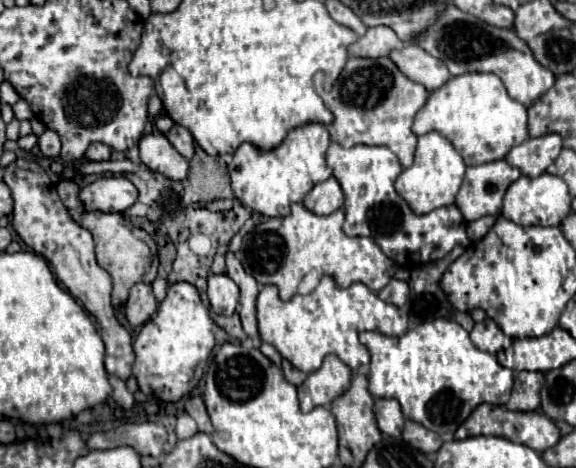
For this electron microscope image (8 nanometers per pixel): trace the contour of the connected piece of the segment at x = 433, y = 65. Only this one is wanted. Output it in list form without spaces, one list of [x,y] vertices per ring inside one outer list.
[[[406,43],[400,51],[390,51],[388,57],[396,63],[396,67],[400,67],[400,71],[408,79],[424,85],[428,91],[440,89],[450,79],[450,73],[444,67],[444,63],[428,55],[416,43]]]

